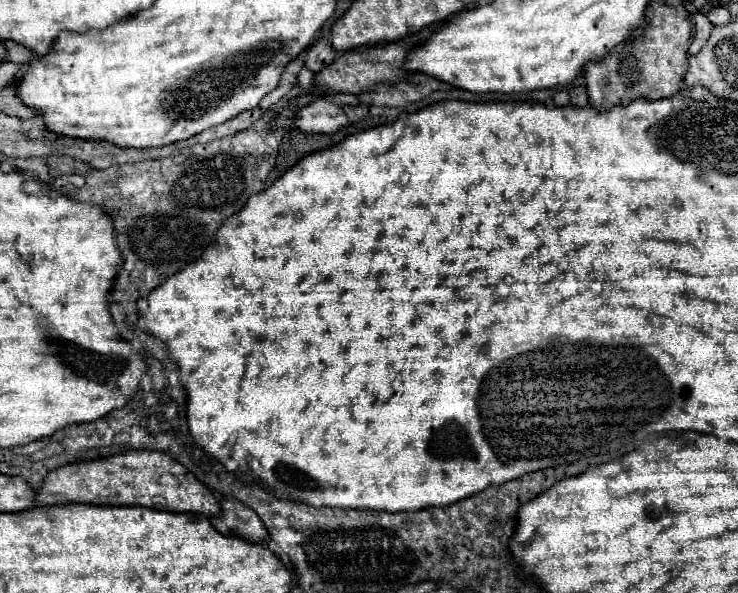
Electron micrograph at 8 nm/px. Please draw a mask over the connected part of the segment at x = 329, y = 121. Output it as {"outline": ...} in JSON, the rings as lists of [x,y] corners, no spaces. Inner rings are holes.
{"outline":[[[328,97],[316,99],[314,103],[302,107],[294,121],[294,125],[306,133],[336,133],[346,123],[348,117],[344,109]]]}

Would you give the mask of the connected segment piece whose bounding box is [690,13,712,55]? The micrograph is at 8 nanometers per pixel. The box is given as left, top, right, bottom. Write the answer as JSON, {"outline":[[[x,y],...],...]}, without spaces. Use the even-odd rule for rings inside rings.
{"outline":[[[696,13],[692,19],[696,25],[696,35],[694,35],[694,41],[690,45],[690,55],[696,55],[702,49],[702,45],[708,41],[708,37],[712,33],[712,23],[702,13]]]}

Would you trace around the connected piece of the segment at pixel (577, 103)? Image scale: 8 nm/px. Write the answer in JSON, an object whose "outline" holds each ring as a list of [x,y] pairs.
{"outline":[[[574,87],[570,91],[570,101],[574,107],[586,107],[588,105],[588,95],[586,95],[586,89],[584,87]]]}

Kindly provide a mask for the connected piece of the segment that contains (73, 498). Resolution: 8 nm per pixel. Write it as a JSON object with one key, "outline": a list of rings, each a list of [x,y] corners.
{"outline":[[[126,451],[108,459],[80,461],[54,469],[44,479],[42,489],[36,495],[38,505],[108,505],[108,507],[148,507],[170,513],[200,513],[204,517],[216,517],[220,513],[220,501],[202,485],[184,465],[160,451]]]}

